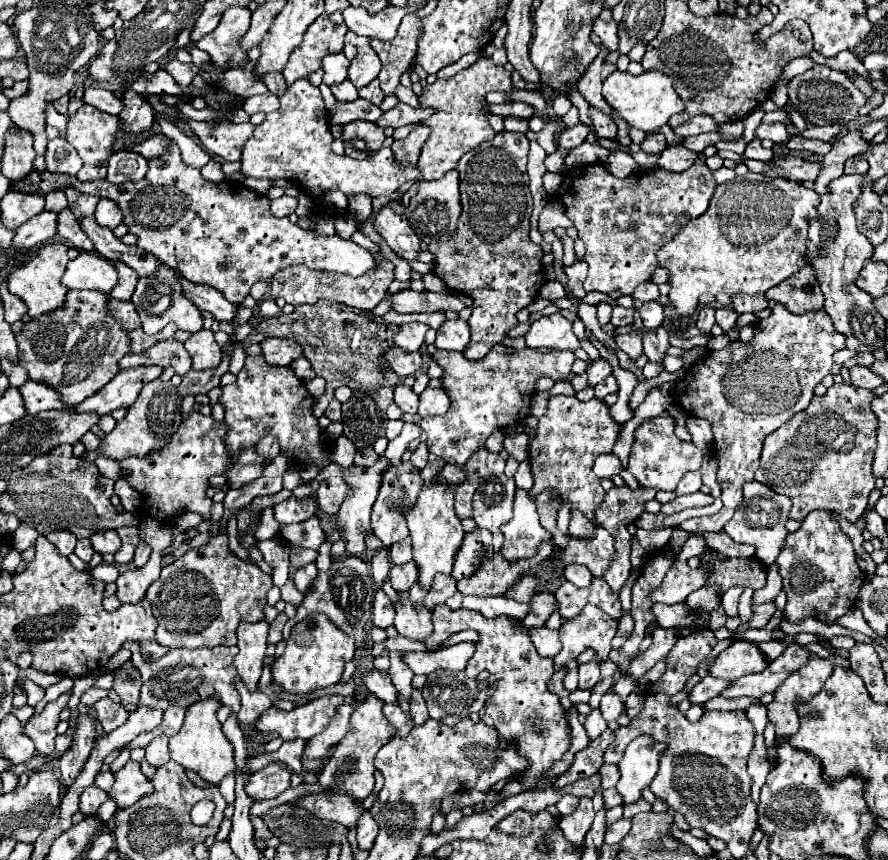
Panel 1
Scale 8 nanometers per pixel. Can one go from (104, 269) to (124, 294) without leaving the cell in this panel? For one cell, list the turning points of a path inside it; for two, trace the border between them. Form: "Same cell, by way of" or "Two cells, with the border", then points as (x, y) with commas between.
Two cells, with the border (108, 296), (110, 295), (110, 292), (114, 289), (114, 286), (116, 286), (119, 280), (118, 271), (116, 270), (114, 263)

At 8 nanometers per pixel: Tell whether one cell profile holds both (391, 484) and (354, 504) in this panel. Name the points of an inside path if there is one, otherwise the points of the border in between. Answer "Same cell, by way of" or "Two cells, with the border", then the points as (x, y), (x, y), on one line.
Two cells, with the border (374, 535), (374, 531), (371, 525), (371, 511), (374, 502), (378, 497), (378, 492), (381, 486), (381, 475), (389, 467)

